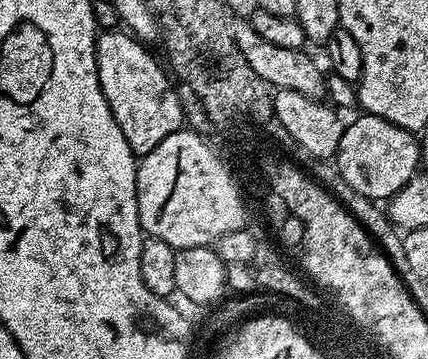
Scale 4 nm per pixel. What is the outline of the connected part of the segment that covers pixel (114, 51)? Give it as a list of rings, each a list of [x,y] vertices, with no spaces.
[[[119,28],[104,30],[95,39],[101,92],[117,120],[117,128],[121,128],[121,136],[125,136],[129,148],[137,156],[153,152],[165,136],[175,134],[184,125],[180,91],[171,87],[168,71],[162,66],[163,71],[147,50],[150,49],[138,38]]]

